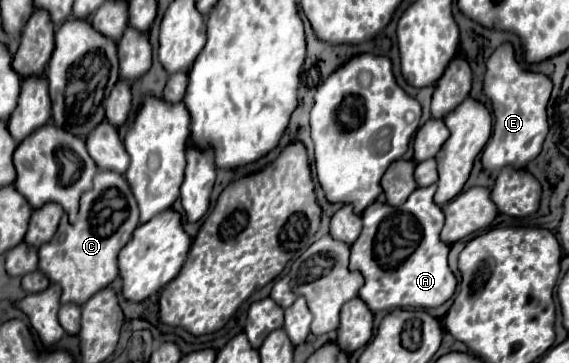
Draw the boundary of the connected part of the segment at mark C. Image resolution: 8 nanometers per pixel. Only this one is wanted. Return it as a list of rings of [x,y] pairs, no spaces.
[[[109,170],[97,172],[93,178],[93,188],[83,192],[83,196],[81,196],[77,220],[69,222],[67,216],[63,216],[55,238],[39,248],[39,270],[45,272],[51,282],[57,282],[63,288],[61,304],[73,302],[73,304],[83,306],[93,294],[97,294],[101,288],[107,288],[119,276],[117,254],[129,242],[129,238],[133,236],[137,226],[139,226],[139,208],[137,208],[135,196],[133,196],[127,180],[115,172],[109,172]]]

